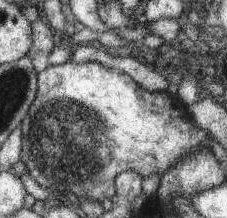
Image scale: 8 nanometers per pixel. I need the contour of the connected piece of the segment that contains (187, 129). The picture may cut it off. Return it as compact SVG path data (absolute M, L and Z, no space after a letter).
M96 62L48 64L38 72L37 94L19 127L22 134L20 161L28 174L47 192L74 194L80 198L102 202L115 195L115 180L122 172L134 170L146 178L152 172L168 171L184 152L192 152L200 144L208 146L208 133L196 128L185 104L167 92L146 92L128 74L104 68Z

